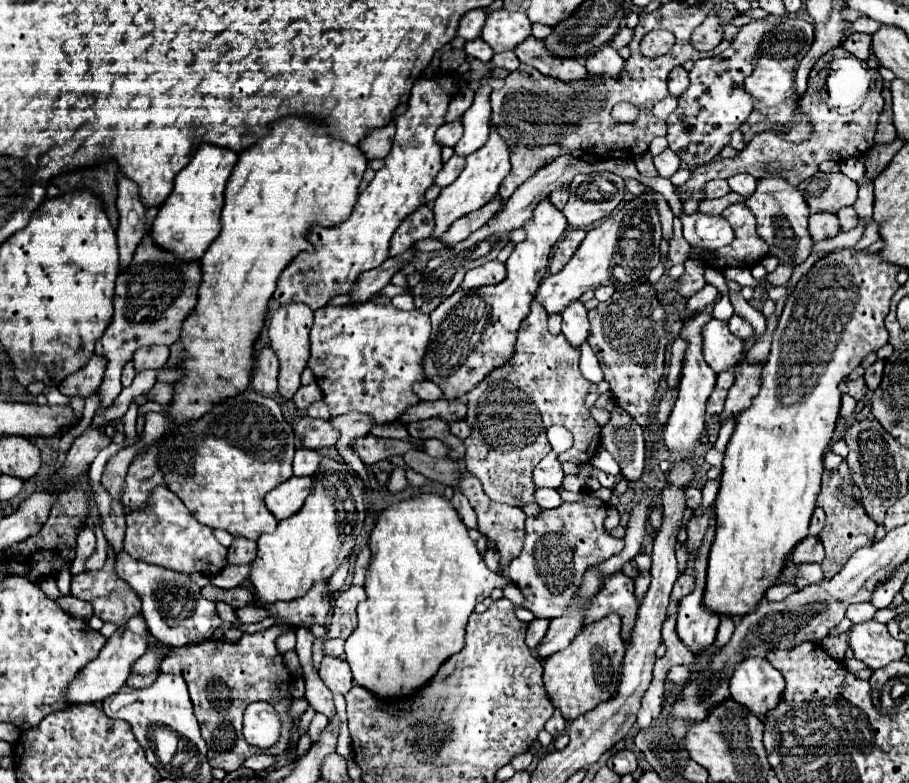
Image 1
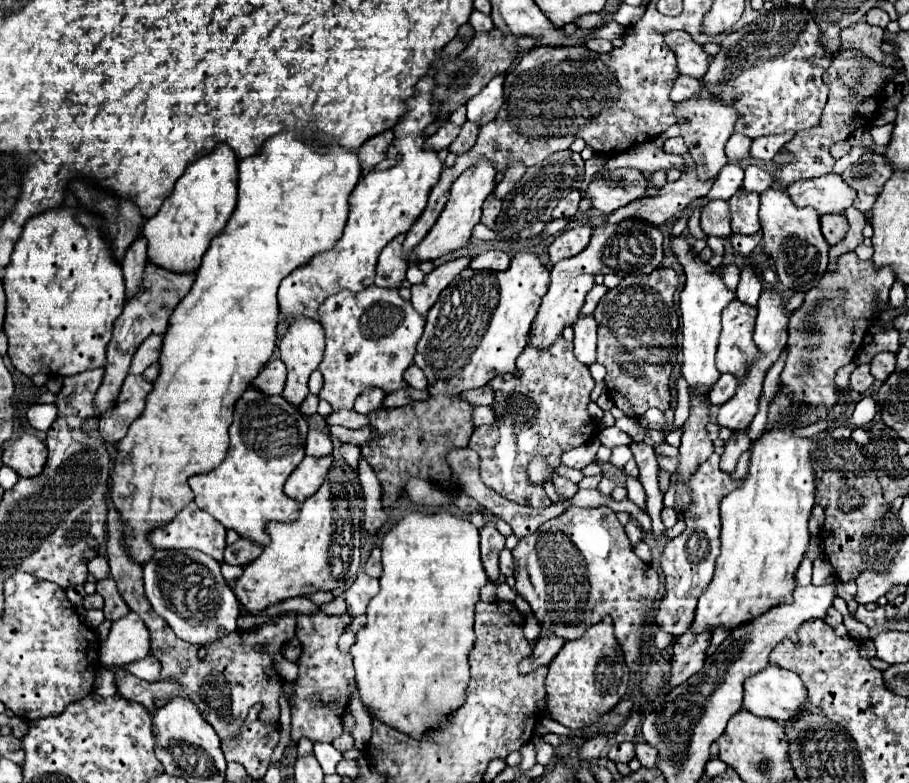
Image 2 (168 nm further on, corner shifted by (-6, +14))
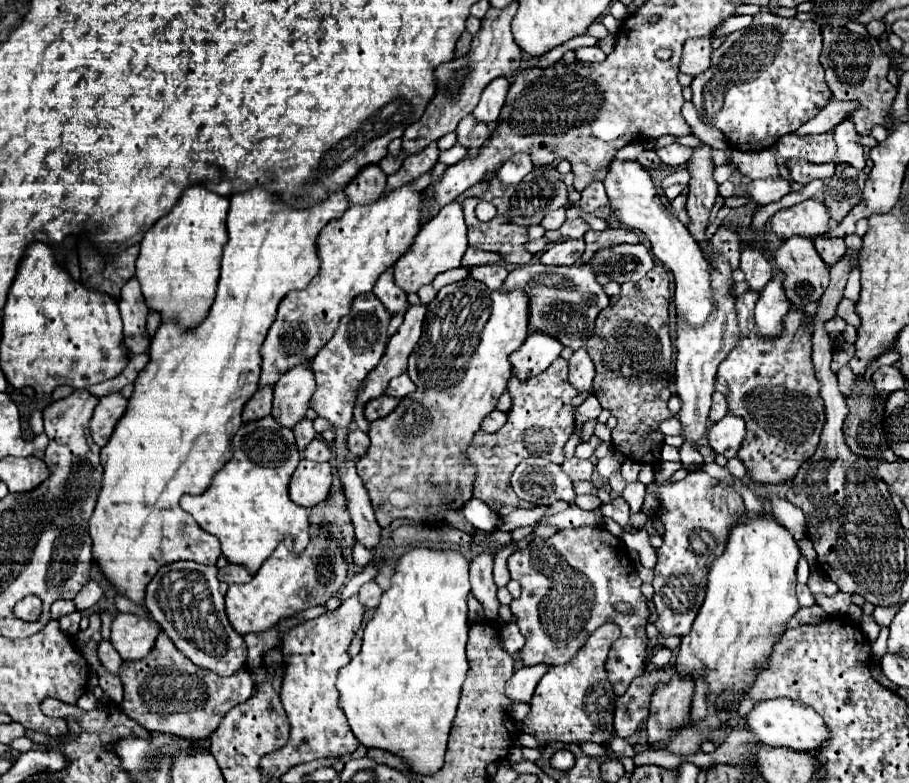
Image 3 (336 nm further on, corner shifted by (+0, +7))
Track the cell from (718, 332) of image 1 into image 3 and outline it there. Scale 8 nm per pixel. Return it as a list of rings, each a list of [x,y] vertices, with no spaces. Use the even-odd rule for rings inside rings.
[[[757,291],[737,297],[735,307],[743,339],[719,365],[715,391],[725,395],[729,413],[745,421],[747,435],[737,457],[743,461],[747,475],[751,481],[777,485],[793,479],[801,463],[817,449],[825,425],[825,407],[811,363],[811,331],[805,327],[805,313],[801,309],[789,309],[781,339],[777,343],[765,343],[753,331],[753,307],[757,299]]]

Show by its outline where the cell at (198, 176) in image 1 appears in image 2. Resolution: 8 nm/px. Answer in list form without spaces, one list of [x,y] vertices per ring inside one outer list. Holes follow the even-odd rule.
[[[217,144],[213,152],[187,166],[183,176],[175,182],[171,196],[161,210],[147,218],[143,232],[147,238],[147,256],[155,264],[175,270],[197,270],[211,240],[225,228],[237,204],[237,156],[227,144]]]

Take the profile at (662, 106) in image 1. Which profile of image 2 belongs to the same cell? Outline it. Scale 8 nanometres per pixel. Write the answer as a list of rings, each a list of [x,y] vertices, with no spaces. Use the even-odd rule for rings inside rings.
[[[679,76],[675,80],[673,90],[671,90],[671,100],[679,102],[679,100],[685,100],[685,98],[691,98],[699,90],[701,90],[701,82],[699,80],[689,78],[689,76]]]

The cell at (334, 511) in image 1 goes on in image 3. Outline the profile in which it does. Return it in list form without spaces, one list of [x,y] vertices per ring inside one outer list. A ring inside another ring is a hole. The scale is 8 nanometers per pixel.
[[[321,533],[311,539],[301,555],[295,555],[293,541],[285,539],[249,583],[229,585],[229,591],[225,595],[227,619],[239,635],[263,633],[275,627],[285,617],[291,617],[315,605],[325,605],[329,597],[335,597],[341,591],[345,581],[347,561],[337,551],[337,541]]]

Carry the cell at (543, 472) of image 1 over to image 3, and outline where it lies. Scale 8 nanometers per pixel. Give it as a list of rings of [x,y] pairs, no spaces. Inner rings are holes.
[[[573,457],[573,459],[567,459],[561,467],[573,481],[589,481],[593,473],[593,463],[589,459]]]

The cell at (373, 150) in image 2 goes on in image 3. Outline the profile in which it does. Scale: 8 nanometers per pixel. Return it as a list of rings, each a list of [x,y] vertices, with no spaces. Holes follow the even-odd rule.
[[[369,165],[369,167],[365,167],[365,169],[345,187],[345,195],[347,195],[347,199],[349,199],[349,207],[351,207],[351,205],[373,203],[373,199],[379,199],[381,193],[385,191],[385,183],[387,183],[387,175],[379,169],[379,165]]]

